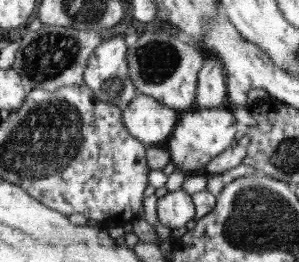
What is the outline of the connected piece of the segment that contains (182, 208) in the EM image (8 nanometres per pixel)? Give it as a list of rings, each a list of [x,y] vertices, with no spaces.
[[[182,189],[168,191],[157,200],[157,217],[168,228],[182,228],[196,216],[196,207],[190,194]]]

